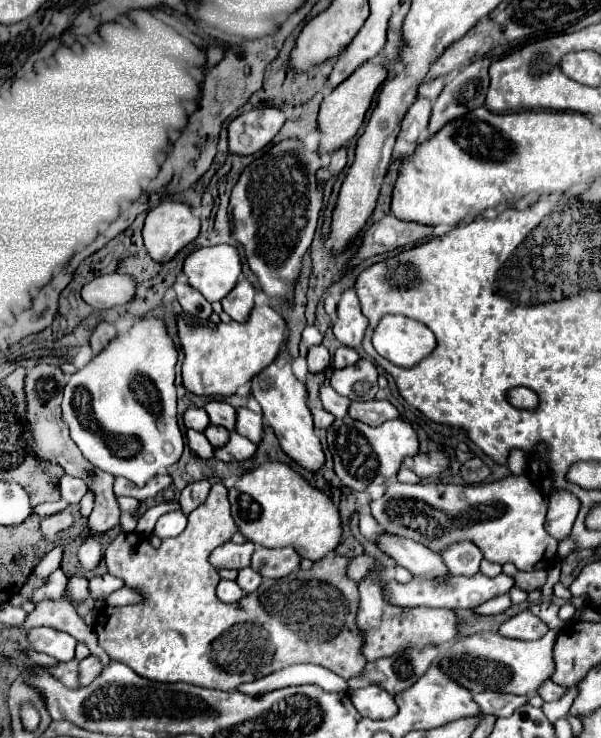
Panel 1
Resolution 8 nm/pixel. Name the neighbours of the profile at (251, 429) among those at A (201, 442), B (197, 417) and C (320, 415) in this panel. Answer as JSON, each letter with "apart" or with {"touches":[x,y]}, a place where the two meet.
{"A":"apart","B":"apart","C":"apart"}

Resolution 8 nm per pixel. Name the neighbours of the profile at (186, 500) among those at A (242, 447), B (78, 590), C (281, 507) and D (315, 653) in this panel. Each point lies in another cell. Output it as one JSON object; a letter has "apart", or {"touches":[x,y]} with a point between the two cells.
{"A":"apart","B":"apart","C":"apart","D":{"touches":[203,502]}}

